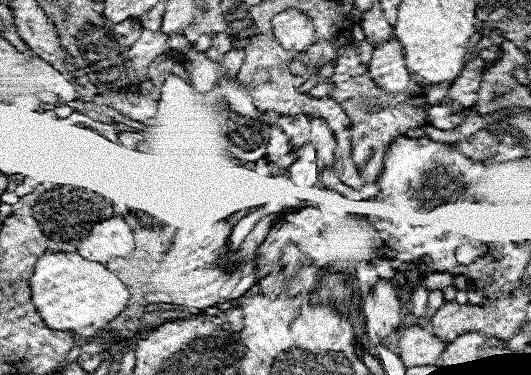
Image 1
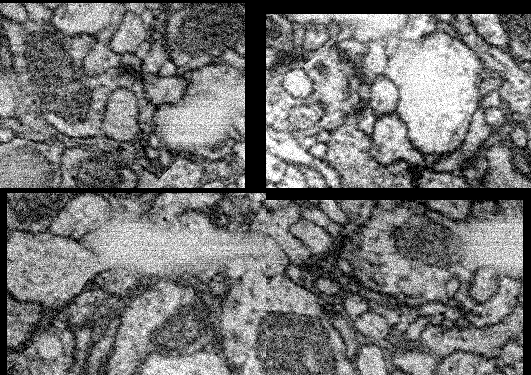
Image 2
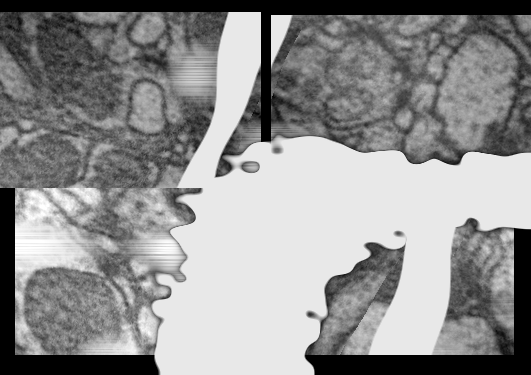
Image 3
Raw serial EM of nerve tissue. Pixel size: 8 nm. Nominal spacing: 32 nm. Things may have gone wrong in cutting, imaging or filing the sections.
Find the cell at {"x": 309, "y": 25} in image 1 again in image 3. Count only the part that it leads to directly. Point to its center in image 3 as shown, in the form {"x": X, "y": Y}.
{"x": 341, "y": 78}

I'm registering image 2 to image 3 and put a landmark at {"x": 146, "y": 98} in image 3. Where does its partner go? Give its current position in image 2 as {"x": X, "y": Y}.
{"x": 120, "y": 106}

